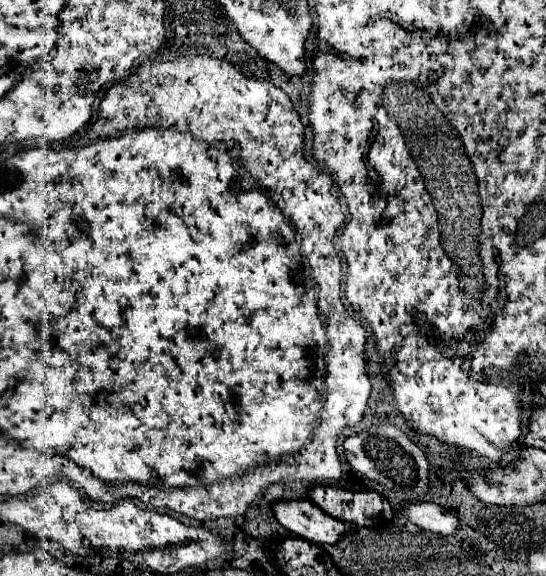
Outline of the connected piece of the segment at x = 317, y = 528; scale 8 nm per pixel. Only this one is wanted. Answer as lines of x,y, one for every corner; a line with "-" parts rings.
310,499
278,501
272,509
280,525
310,543
334,545
346,535
346,525
324,513

